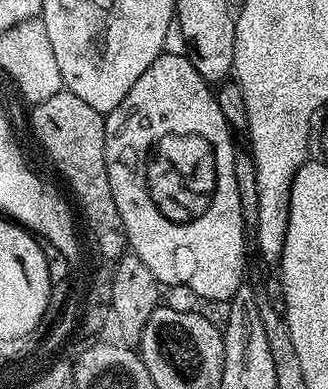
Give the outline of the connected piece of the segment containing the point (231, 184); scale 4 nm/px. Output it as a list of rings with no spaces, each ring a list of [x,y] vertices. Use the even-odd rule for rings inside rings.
[[[159,54],[138,76],[138,81],[134,83],[134,88],[126,92],[126,100],[118,108],[114,108],[104,120],[104,159],[106,160],[106,172],[110,176],[110,192],[114,196],[114,204],[122,216],[124,234],[128,237],[128,246],[131,253],[138,255],[142,264],[154,272],[157,282],[165,287],[185,286],[193,290],[202,300],[226,301],[231,300],[241,283],[245,281],[244,276],[244,234],[246,227],[242,218],[242,202],[239,199],[238,180],[236,171],[238,159],[236,160],[236,150],[232,147],[233,131],[230,129],[225,116],[222,116],[222,108],[218,108],[213,87],[202,76],[198,76],[198,68],[190,64],[188,55],[168,55]]]

